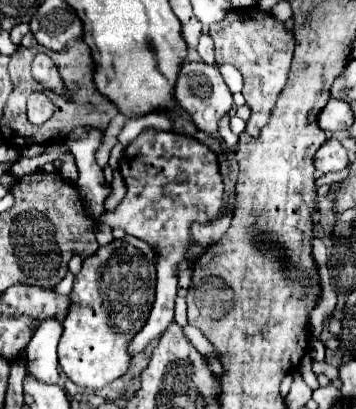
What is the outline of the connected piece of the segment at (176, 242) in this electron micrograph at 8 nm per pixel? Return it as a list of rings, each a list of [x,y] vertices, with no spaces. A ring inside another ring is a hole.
[[[153,128],[143,130],[143,134],[125,148],[125,168],[121,168],[121,176],[125,180],[127,194],[113,212],[105,212],[99,218],[99,224],[123,228],[127,234],[157,246],[157,296],[145,326],[127,346],[129,356],[135,356],[143,352],[151,340],[159,338],[169,322],[173,322],[177,270],[191,246],[191,224],[209,224],[217,218],[223,208],[225,186],[219,174],[217,154],[211,148],[193,136]]]

